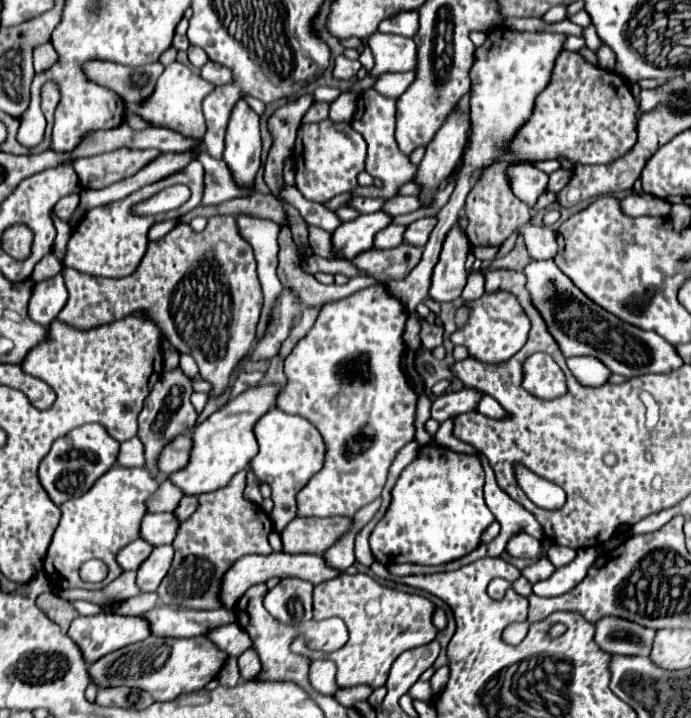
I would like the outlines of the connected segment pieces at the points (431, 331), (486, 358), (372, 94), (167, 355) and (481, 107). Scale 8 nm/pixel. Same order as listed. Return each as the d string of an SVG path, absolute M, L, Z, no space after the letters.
M421 319L420 323L420 339L421 342L423 342L423 346L425 346L429 352L433 352L437 346L443 346L444 327L438 326L437 324L427 324L427 321L424 319Z
M497 290L491 294L483 294L479 300L465 302L465 306L469 308L469 318L463 328L451 334L451 340L457 346L465 346L469 350L469 356L477 358L479 362L499 366L515 356L527 342L531 322L523 312L519 300L511 292Z
M365 90L363 94L359 94L357 98L357 114L351 122L353 130L357 130L367 146L369 146L369 156L367 156L367 172L373 178L379 178L383 182L382 187L377 187L375 193L358 193L355 192L354 196L363 197L381 197L390 198L399 192L399 188L407 182L411 182L417 174L417 166L411 164L409 156L405 156L397 142L395 142L395 122L397 122L397 100L395 98L387 98L383 94L379 94L377 90Z
M163 350L163 370L175 370L179 366L179 352Z
M493 28L487 32L487 40L483 46L475 48L475 60L469 70L471 78L471 90L469 90L469 104L471 104L471 136L469 136L469 148L463 154L463 160L457 168L457 182L455 190L445 204L445 208L437 216L437 226L423 248L421 262L403 278L403 280L389 280L389 292L407 306L407 310L415 310L419 302L427 298L429 290L429 278L433 272L433 266L439 260L439 252L443 246L443 240L447 232L457 224L459 214L463 212L465 198L471 190L471 178L475 172L483 172L485 168L493 166L503 158L503 154L509 150L509 144L517 136L519 128L529 120L535 98L547 88L551 82L553 66L563 50L567 36L565 34L553 34L553 32L517 32L511 28Z

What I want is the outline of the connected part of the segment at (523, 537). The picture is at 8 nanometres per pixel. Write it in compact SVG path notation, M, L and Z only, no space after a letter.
M515 534L507 542L507 552L515 558L539 558L541 542L537 538L529 538L529 534Z

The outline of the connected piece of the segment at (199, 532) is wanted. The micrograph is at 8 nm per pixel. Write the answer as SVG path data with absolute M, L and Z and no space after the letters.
M245 470L237 472L221 490L201 494L197 512L181 524L173 542L173 564L157 588L157 596L165 606L213 610L213 606L221 606L221 580L233 562L247 554L273 552L267 542L267 536L273 532L273 522L261 506L243 498L245 474Z

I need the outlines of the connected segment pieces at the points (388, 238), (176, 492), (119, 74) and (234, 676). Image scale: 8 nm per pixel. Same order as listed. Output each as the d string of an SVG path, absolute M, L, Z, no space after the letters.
M393 224L393 226L389 226L389 230L381 230L381 234L377 234L377 242L373 246L383 250L383 248L395 248L395 246L403 244L405 228L407 226L403 226L403 224Z
M165 478L157 492L149 498L149 512L171 512L177 508L177 502L183 498L185 494L181 492L179 486L175 486L169 478Z
M89 60L83 64L83 70L87 80L113 90L123 98L123 102L143 102L153 92L163 66L159 62L153 62L147 66L129 68L107 60Z
M229 658L227 664L223 666L221 674L219 674L219 682L225 686L235 686L241 682L241 676L239 676L239 666L237 666L237 660L235 658Z

